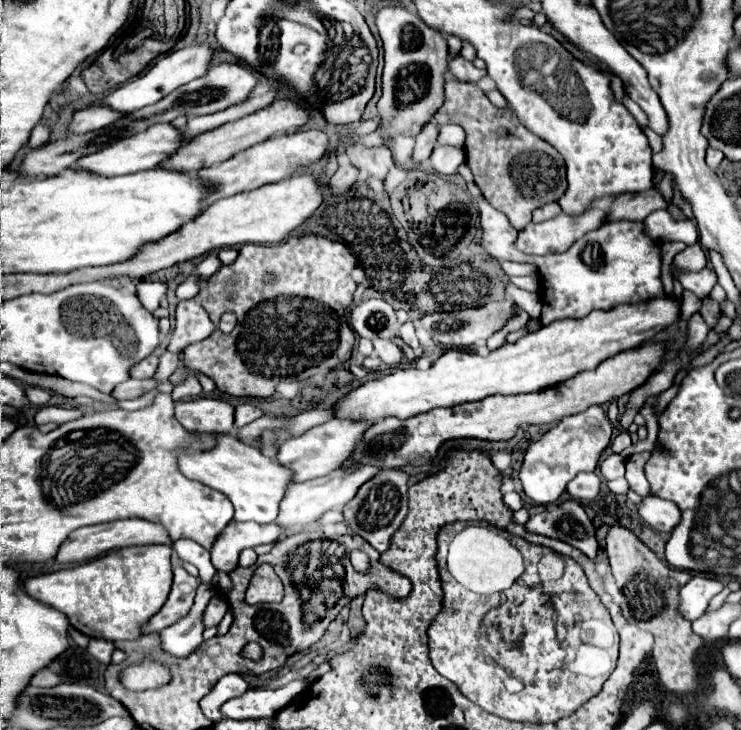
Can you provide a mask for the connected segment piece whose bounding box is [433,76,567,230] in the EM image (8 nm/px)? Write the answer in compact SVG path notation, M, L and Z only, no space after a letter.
M449 76L445 82L445 104L433 116L437 124L461 124L467 132L467 164L473 172L485 200L501 210L515 230L523 230L531 222L531 212L543 204L557 202L567 188L565 162L561 154L531 134L511 112L511 108L495 108L483 90L473 82L461 82Z

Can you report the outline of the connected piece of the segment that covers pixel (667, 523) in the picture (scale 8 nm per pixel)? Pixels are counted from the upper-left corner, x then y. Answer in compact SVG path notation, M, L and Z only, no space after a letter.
M657 496L643 498L639 506L641 518L659 532L671 532L681 522L681 510L667 500L661 500Z

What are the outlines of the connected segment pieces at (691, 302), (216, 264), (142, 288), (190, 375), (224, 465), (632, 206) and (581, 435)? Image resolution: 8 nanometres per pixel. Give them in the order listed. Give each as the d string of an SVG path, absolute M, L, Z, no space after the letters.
M684 290L682 294L680 321L688 320L695 312L699 311L702 305L702 299L692 292Z
M209 252L199 264L197 264L197 274L203 278L203 280L207 280L211 274L215 274L217 270L221 268L221 260L217 258L217 252Z
M141 280L137 284L137 292L139 292L141 304L149 312L155 312L159 308L159 300L167 294L167 284L165 282L147 282L147 280Z
M187 370L185 378L183 378L177 386L173 386L171 396L173 396L175 402L179 402L179 400L183 400L183 398L195 398L195 396L201 394L201 384L199 384L197 376L199 376L199 372Z
M215 434L215 446L203 452L187 452L187 448L183 448L177 456L177 464L183 476L223 492L235 506L233 520L237 522L273 522L277 518L279 500L285 494L285 486L291 482L291 472L287 468L281 468L277 460L263 456L257 448L239 442L233 434Z
M651 188L645 192L635 192L635 194L621 194L613 200L613 206L607 212L607 220L633 220L633 222L643 222L651 212L667 208L667 202L661 198L661 194Z
M591 406L585 412L565 416L559 420L549 432L545 432L535 444L531 444L525 452L525 460L519 472L525 494L535 504L551 504L555 502L567 488L567 482L577 476L581 470L595 470L603 450L611 440L611 422L601 406Z

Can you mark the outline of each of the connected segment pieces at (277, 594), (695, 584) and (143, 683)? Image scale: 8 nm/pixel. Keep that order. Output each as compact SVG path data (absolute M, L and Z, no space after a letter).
M269 564L257 566L249 590L247 590L247 604L259 604L259 602L279 602L283 598L283 584L275 570Z
M699 574L699 576L693 576L683 588L681 588L681 604L679 604L679 610L681 614L687 618L687 620L695 620L699 618L707 606L709 606L709 600L719 594L723 590L723 584L717 580L717 578L711 578L711 576L705 576L705 574Z
M141 662L137 666L129 666L123 674L121 674L121 682L129 688L129 690L149 690L149 688L157 688L163 686L171 680L169 670L159 664L159 662Z

